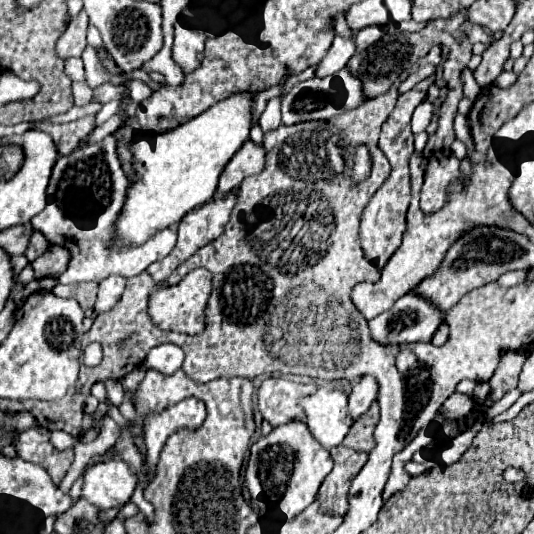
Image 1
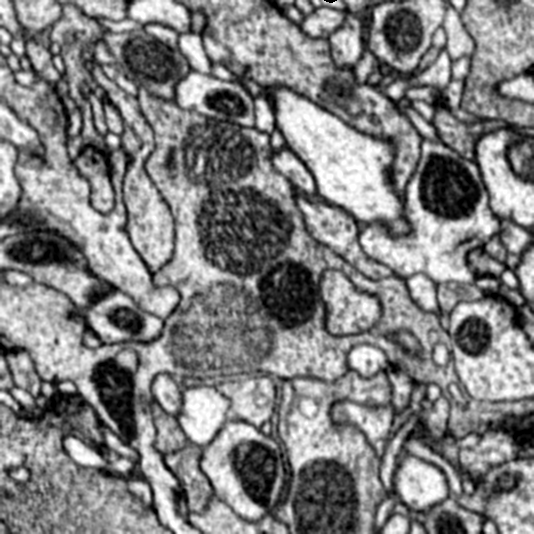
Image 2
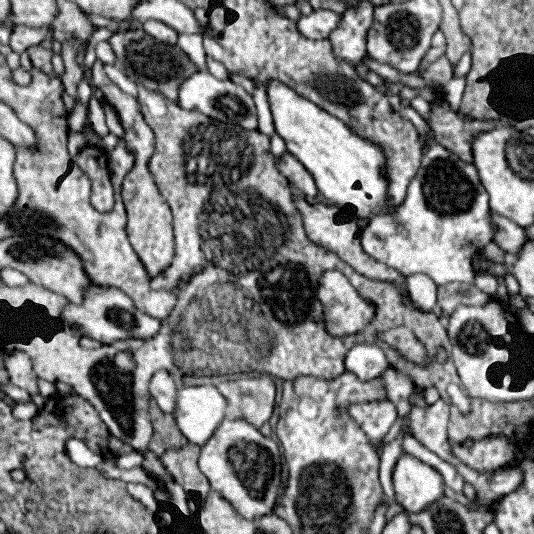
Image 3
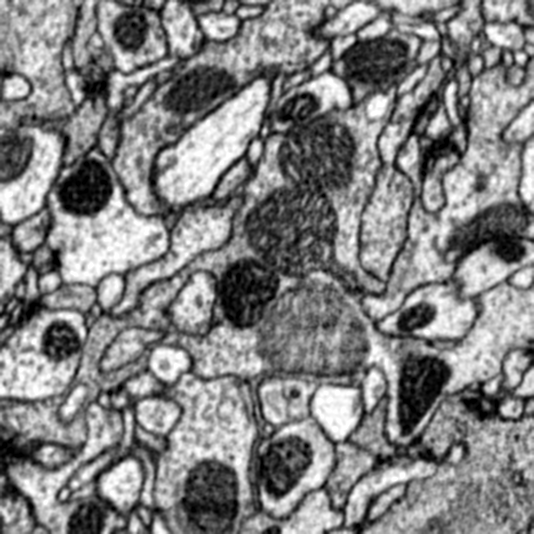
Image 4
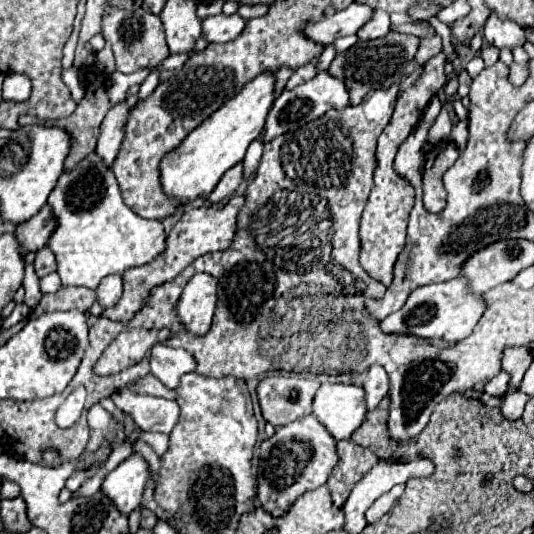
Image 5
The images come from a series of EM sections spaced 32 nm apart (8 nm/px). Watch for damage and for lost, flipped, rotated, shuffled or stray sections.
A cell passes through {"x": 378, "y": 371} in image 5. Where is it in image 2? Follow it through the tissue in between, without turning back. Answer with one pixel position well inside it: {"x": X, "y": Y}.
{"x": 166, "y": 393}

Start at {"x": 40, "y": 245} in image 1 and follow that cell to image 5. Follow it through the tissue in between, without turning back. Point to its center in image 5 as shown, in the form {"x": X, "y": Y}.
{"x": 45, "y": 263}

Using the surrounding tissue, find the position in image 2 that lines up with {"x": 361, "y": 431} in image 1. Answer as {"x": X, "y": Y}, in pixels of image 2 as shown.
{"x": 172, "y": 431}

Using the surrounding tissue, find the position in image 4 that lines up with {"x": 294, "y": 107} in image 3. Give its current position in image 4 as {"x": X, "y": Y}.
{"x": 239, "y": 107}

